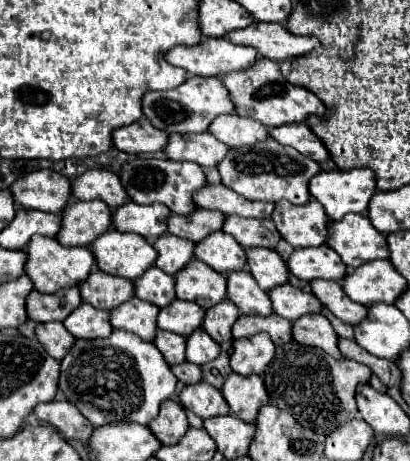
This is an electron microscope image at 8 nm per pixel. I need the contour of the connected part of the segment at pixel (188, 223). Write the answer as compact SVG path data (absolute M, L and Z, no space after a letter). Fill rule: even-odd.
M196 209L192 215L170 217L168 219L168 233L198 243L204 237L208 237L210 233L220 231L222 219L226 219L224 213L208 211L208 209Z

